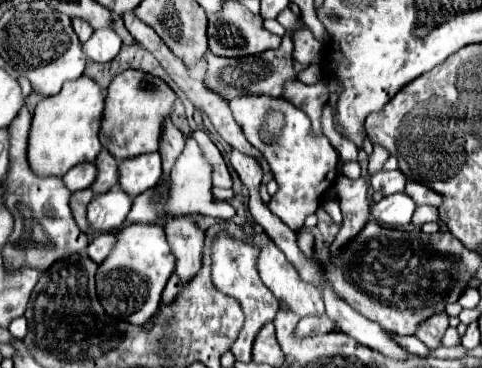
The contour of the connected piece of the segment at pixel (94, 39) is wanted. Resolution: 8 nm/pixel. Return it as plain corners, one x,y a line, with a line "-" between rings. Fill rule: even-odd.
95,30
83,44
83,52
93,62
111,62
121,50
121,38
113,30

